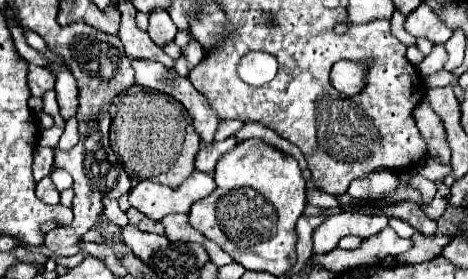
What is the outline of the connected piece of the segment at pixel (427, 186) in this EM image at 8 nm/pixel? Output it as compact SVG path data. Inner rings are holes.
M415 174L415 176L409 180L409 184L423 194L423 204L429 204L431 198L435 196L435 192L437 192L435 182L431 182L431 180L427 180L425 176L419 176L419 174Z

